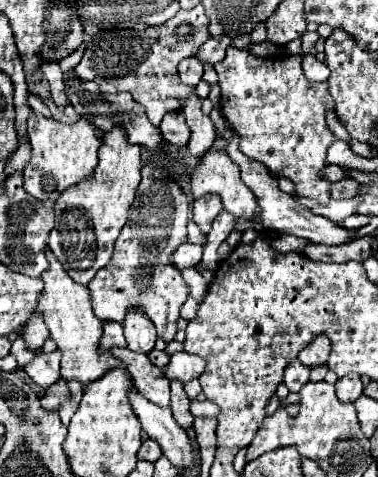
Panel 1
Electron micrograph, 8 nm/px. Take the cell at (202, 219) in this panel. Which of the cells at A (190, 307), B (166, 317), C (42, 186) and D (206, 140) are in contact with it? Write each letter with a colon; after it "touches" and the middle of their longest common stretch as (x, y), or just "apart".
A: apart
B: touches (190, 210)
C: apart
D: apart

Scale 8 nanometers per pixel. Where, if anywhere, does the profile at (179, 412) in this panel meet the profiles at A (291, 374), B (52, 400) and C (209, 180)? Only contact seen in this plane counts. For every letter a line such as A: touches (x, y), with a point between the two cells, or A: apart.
A: apart
B: apart
C: apart

